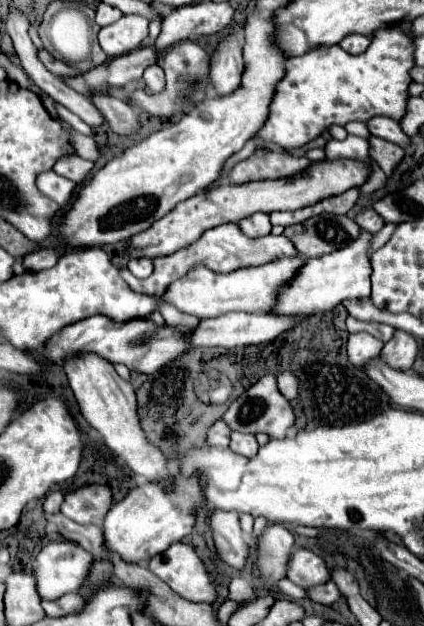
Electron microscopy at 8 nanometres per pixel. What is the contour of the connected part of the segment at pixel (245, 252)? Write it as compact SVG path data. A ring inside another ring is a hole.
M221 224L221 226L215 226L211 230L207 230L203 234L203 238L187 248L181 248L179 252L171 254L171 256L163 256L163 258L155 258L153 260L153 274L145 280L139 280L135 278L129 270L121 270L121 276L123 280L139 294L151 294L151 296L161 296L163 290L175 282L177 278L183 278L191 268L203 264L219 274L229 274L237 268L249 268L249 266L261 266L261 264L267 264L267 262L273 262L273 260L279 260L279 258L287 258L287 256L299 256L299 250L295 248L295 244L291 244L291 240L287 240L287 236L275 236L275 234L269 234L269 236L261 236L261 238L249 238L241 232L239 224Z

